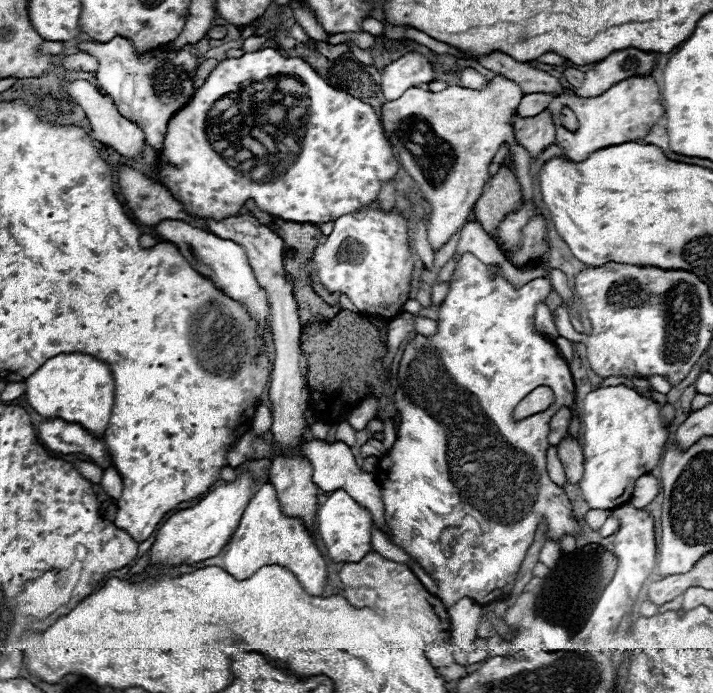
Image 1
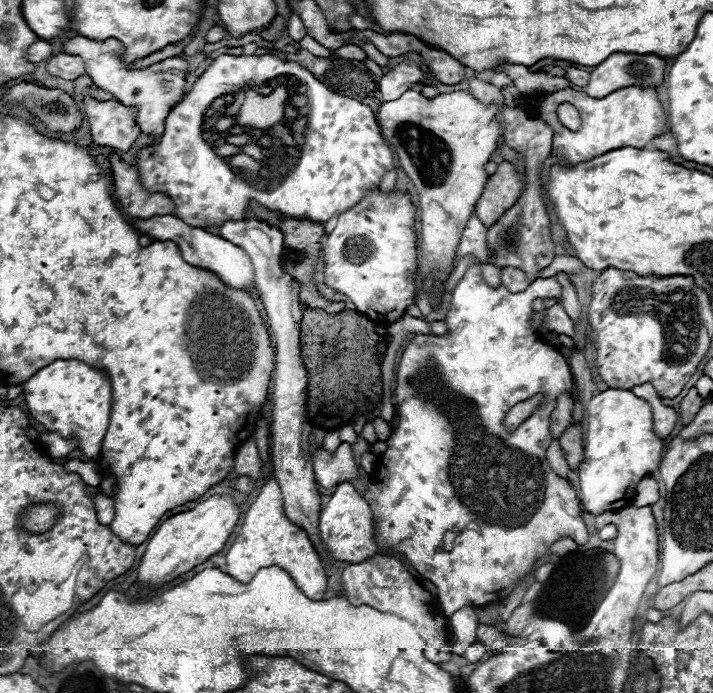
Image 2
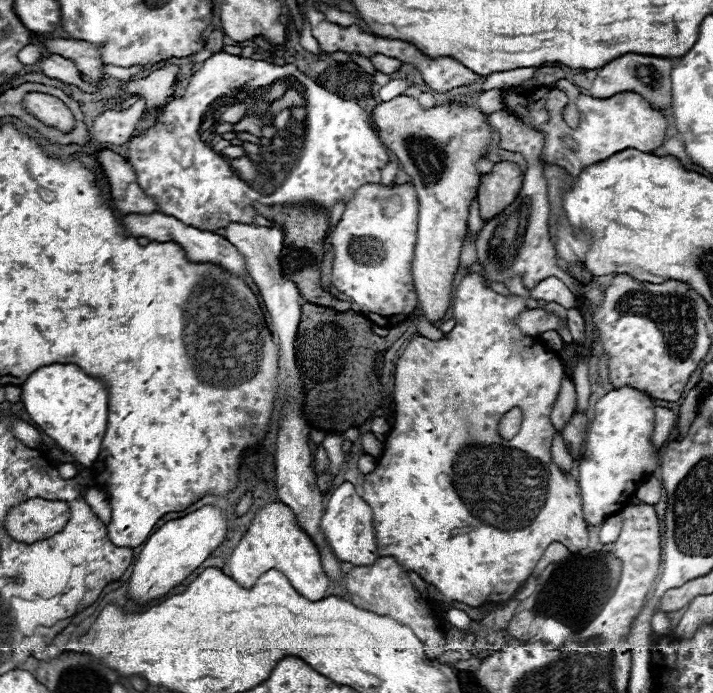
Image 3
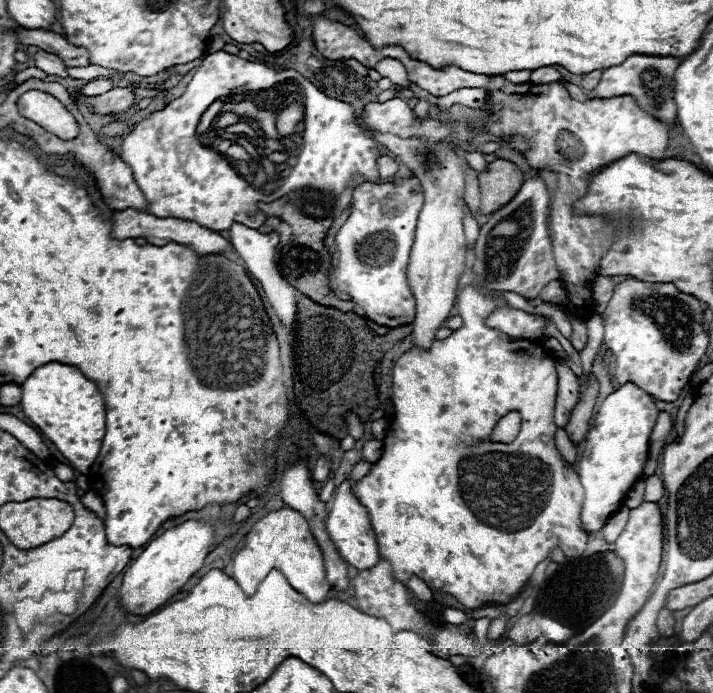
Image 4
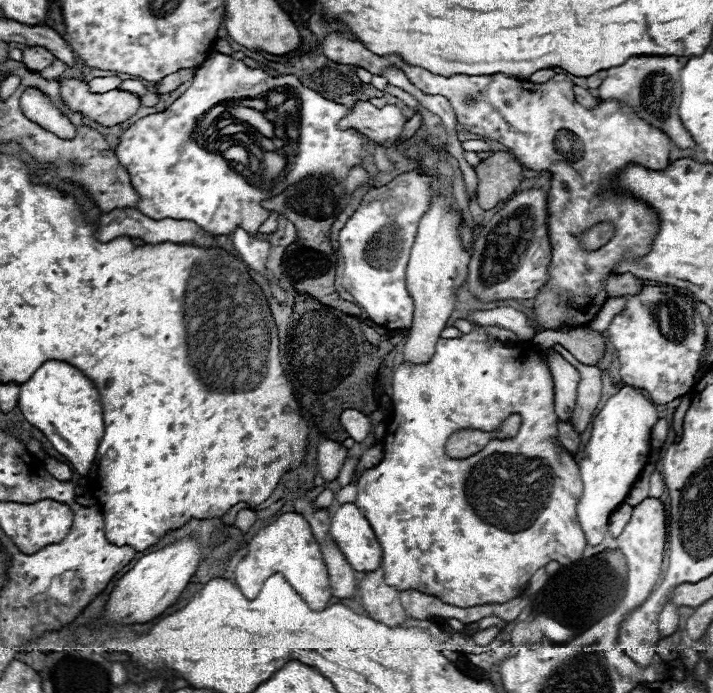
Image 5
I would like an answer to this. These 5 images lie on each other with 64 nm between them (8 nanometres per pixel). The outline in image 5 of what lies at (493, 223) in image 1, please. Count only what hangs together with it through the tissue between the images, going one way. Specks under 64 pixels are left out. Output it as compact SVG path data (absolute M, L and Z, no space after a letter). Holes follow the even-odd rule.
M494 152L474 170L478 176L478 204L482 210L492 210L496 204L508 200L524 180L522 166L506 152Z

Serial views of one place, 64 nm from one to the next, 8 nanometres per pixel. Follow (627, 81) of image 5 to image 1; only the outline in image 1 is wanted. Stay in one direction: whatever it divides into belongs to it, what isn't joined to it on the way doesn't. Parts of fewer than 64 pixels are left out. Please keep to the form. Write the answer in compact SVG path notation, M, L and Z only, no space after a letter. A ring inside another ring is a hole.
M638 48L612 52L608 58L592 64L592 68L584 72L582 86L574 88L572 92L582 98L600 96L612 84L616 84L632 74L652 72L652 68L654 68L654 56L648 52L642 52Z

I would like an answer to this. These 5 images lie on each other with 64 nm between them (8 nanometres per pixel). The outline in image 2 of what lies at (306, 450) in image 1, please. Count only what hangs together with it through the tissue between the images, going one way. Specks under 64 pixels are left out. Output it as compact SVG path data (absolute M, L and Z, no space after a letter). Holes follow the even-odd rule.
M342 442L334 454L330 454L324 448L318 448L312 454L312 464L314 464L314 478L324 488L334 488L342 482L354 484L360 478L358 466L352 456L352 448L346 442Z

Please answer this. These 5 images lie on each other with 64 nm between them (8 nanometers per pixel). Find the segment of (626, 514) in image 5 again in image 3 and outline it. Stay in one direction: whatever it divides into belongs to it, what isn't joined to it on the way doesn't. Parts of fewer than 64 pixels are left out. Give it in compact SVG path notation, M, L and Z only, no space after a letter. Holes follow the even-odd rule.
M610 516L610 518L600 526L600 542L602 542L602 544L614 542L614 540L618 538L618 534L620 534L620 528L622 528L620 516Z

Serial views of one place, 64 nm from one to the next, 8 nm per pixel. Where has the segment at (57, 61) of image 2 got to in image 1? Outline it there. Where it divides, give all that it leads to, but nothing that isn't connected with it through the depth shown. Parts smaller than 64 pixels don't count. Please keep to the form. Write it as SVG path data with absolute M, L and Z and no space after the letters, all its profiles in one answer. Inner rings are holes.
M78 52L78 54L74 54L74 56L66 56L66 58L62 60L62 66L64 66L66 70L74 70L74 72L78 72L78 70L96 72L96 70L98 70L98 60L96 60L94 56L90 56L90 54Z

